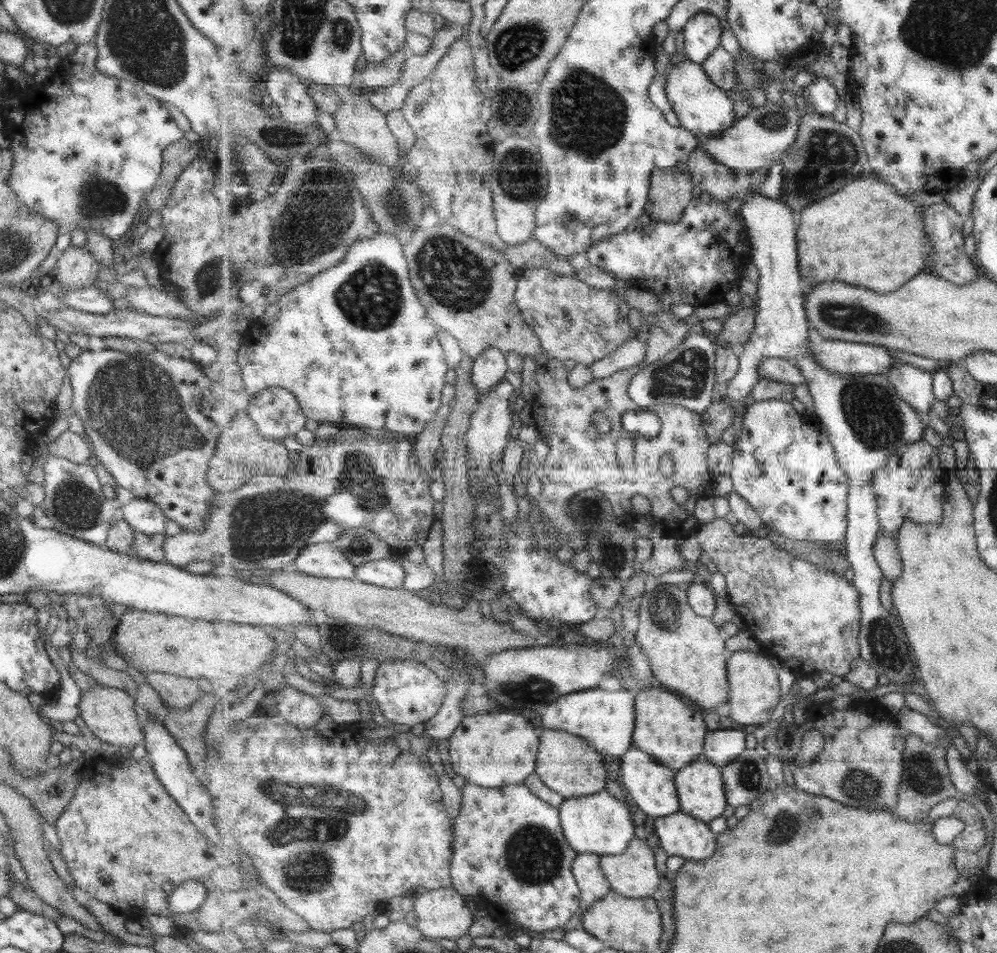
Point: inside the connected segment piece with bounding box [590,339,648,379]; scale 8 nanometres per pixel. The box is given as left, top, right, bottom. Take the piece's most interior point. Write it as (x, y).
(631, 354)

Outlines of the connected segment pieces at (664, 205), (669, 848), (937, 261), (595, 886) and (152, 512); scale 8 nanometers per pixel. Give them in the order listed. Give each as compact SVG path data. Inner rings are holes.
M654 169L650 201L644 213L653 221L679 222L694 201L694 181L687 170Z
M680 811L655 822L660 848L668 856L706 861L718 848L716 834L708 823Z
M946 201L941 204L923 207L923 212L925 212L927 238L933 242L933 256L931 256L930 262L933 264L935 274L958 285L971 284L978 277L975 261L965 254L965 240L963 239L965 218L961 217L961 214Z
M579 853L574 860L574 875L578 879L578 885L582 887L580 910L583 913L612 889L610 879L603 872L601 858L600 854Z
M133 498L122 506L122 519L141 534L161 535L166 518L161 509L147 499Z

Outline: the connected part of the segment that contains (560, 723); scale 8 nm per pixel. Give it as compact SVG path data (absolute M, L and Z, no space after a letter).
M625 686L617 691L600 689L585 690L579 694L569 694L567 698L559 698L551 703L541 717L543 726L552 730L561 730L578 735L591 742L591 746L599 753L623 756L634 747L636 698Z

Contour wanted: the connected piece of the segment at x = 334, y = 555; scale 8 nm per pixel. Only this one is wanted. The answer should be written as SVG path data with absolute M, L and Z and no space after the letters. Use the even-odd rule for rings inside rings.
M332 543L307 545L296 558L294 569L323 578L355 579L357 576L357 567Z

